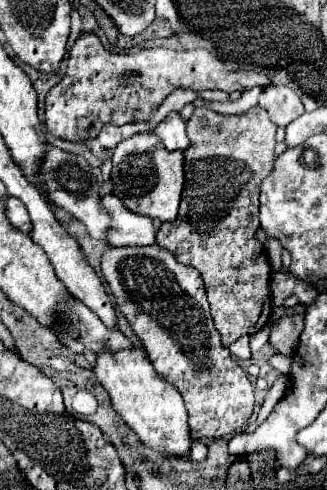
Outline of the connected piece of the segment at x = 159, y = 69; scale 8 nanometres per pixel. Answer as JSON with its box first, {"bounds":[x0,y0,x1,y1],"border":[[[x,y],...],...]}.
{"bounds":[46,34,304,142],"border":[[[84,34],[76,40],[70,52],[68,70],[64,80],[54,86],[46,96],[46,128],[62,140],[86,142],[98,136],[106,124],[128,124],[148,120],[150,114],[162,104],[162,100],[178,90],[224,90],[244,92],[252,86],[268,86],[262,90],[258,106],[264,108],[276,126],[288,126],[292,120],[304,114],[300,94],[288,86],[270,86],[272,82],[256,72],[240,70],[226,72],[222,62],[208,50],[176,52],[168,48],[140,50],[136,54],[110,54],[100,44],[96,34]]]}

